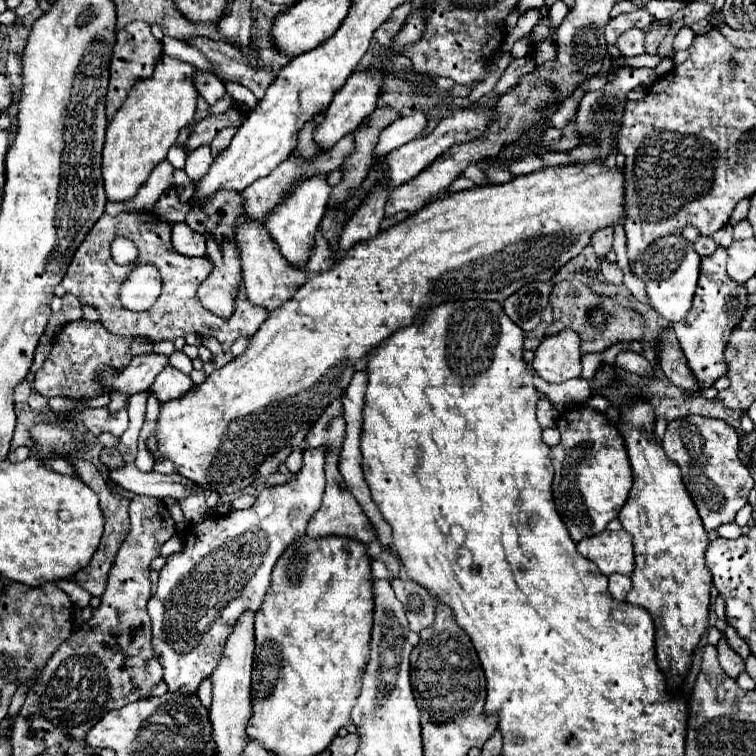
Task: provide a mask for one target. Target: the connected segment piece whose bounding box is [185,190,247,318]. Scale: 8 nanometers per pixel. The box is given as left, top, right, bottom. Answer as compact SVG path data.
M217 190L211 198L207 198L205 204L191 208L191 212L187 214L185 222L187 226L191 226L193 230L197 230L199 234L203 234L207 238L207 258L213 264L211 274L201 282L197 296L199 302L205 310L209 310L211 314L219 316L219 318L229 318L235 312L235 298L239 296L239 286L243 282L241 276L241 252L235 244L235 228L237 228L237 220L241 216L247 216L245 212L245 200L241 196L241 192L235 190Z

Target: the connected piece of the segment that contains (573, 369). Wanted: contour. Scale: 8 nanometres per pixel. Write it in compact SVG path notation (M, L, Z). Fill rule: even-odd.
M565 330L555 338L543 338L541 346L535 350L533 370L545 382L565 382L571 378L579 378L579 336L573 330Z

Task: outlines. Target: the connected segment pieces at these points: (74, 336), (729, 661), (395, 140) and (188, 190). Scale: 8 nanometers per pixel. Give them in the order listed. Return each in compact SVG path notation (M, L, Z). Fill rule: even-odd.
M89 320L69 322L55 336L53 348L43 368L35 374L33 388L45 398L53 398L53 396L67 396L67 398L77 398L77 400L97 398L105 392L101 386L101 372L105 368L123 372L129 366L133 358L131 342L133 338L111 334L109 330L103 330L101 322L89 322Z
M721 638L717 644L717 652L719 652L719 664L723 668L723 672L731 678L737 678L743 670L745 670L745 660L733 652L727 644L727 638Z
M423 112L395 120L391 126L387 126L381 132L379 144L375 148L375 156L385 156L391 150L419 138L425 132L425 128L427 128L427 116Z
M176 169L173 173L172 187L183 187L182 202L186 203L193 195L193 183L189 180L184 169Z

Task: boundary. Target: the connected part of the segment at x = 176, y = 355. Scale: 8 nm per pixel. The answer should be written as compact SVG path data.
M175 350L175 352L169 356L169 364L171 364L171 366L175 366L177 370L181 370L183 374L189 374L189 372L193 370L191 360L189 360L181 350Z

